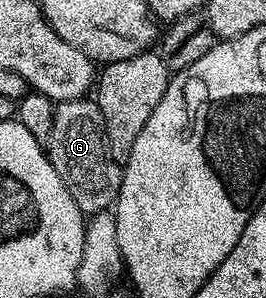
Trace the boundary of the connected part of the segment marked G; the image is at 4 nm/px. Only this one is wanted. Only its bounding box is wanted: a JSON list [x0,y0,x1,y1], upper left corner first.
[45,98,123,216]

